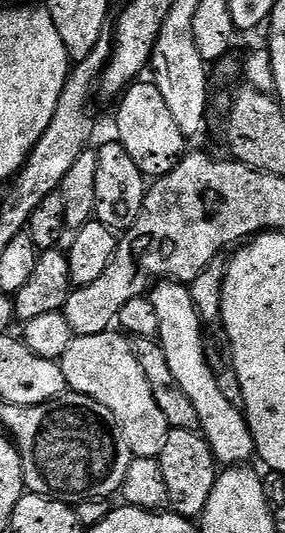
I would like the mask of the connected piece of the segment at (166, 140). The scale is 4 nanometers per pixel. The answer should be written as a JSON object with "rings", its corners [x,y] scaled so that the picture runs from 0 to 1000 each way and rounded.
{"rings":[[[488,148],[428,176],[414,197],[414,270],[463,291],[477,313],[491,313],[498,330],[516,336],[572,332],[618,315],[660,280],[660,259],[632,246],[575,178],[540,159],[537,150]]]}

